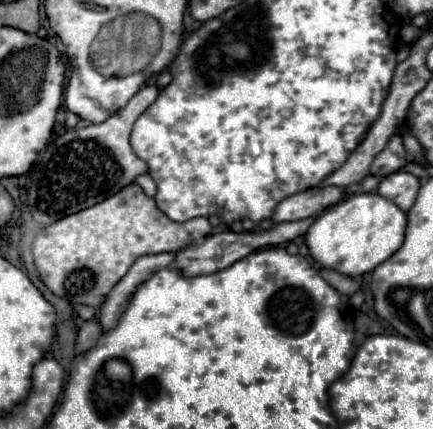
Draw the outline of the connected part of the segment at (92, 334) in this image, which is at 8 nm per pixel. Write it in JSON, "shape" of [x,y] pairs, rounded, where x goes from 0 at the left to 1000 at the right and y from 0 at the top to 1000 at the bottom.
{"shape":[[[208,744],[208,748],[194,748],[189,753],[189,762],[180,767],[180,786],[176,786],[176,818],[180,823],[203,823],[217,804],[222,804],[222,795],[226,795],[226,786],[231,786],[231,776],[236,776],[236,762],[231,762],[231,753],[226,748],[217,748],[217,744]]]}

